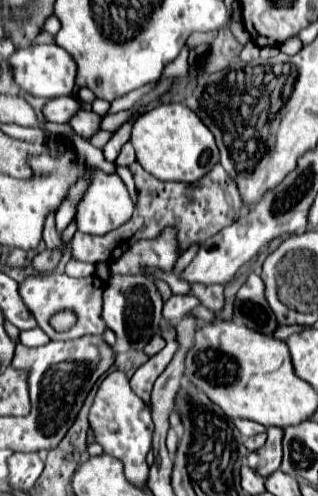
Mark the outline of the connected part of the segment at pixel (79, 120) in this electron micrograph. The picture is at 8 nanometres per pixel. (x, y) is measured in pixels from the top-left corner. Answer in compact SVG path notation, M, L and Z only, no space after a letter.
M83 109L69 119L69 127L85 139L91 139L99 131L99 123L101 123L101 115L93 111L83 111Z

